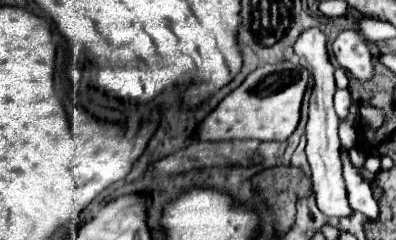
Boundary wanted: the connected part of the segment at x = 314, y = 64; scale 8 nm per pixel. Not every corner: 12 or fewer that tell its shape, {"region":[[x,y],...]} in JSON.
{"region":[[326,35],[294,45],[314,77],[306,157],[318,209],[350,215]]}

